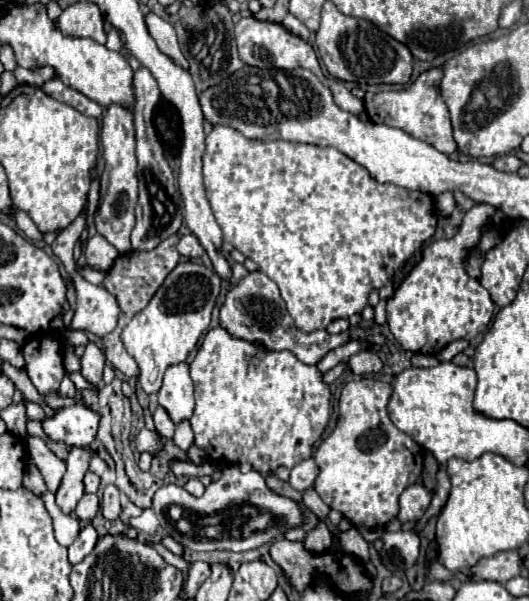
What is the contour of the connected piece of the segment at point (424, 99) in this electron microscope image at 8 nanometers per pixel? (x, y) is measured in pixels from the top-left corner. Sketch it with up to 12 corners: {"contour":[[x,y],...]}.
{"contour":[[440,68],[404,90],[366,92],[366,114],[456,154]]}

